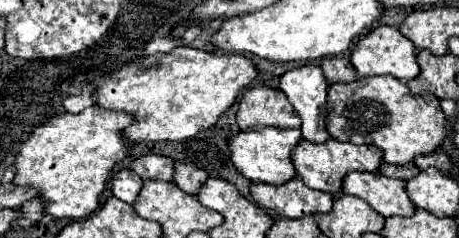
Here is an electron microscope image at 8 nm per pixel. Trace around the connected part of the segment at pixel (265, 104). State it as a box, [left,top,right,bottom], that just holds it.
[237,88,301,130]

